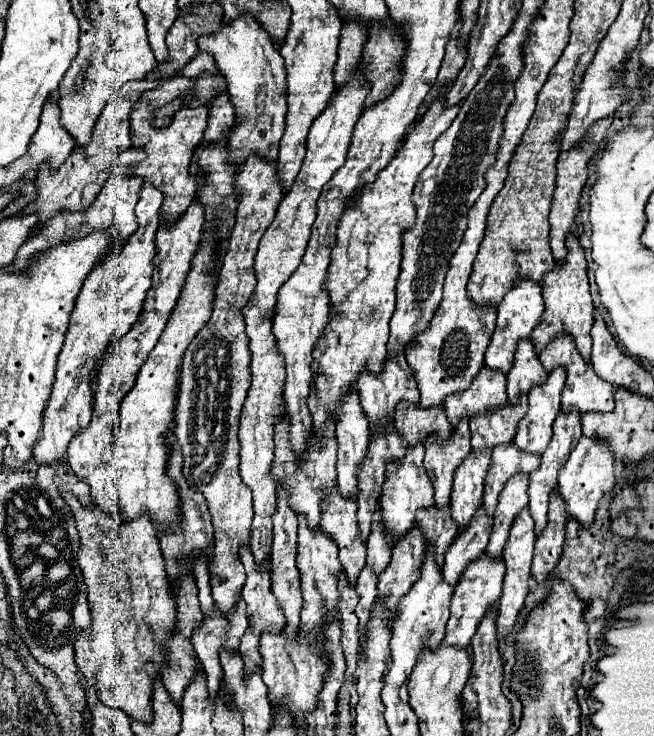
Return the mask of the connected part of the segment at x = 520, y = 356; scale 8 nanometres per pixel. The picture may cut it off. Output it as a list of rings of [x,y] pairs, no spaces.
[[[526,340],[516,350],[516,360],[512,366],[512,372],[508,372],[508,402],[516,404],[522,396],[526,396],[534,386],[540,386],[546,382],[548,372],[544,372],[544,366],[540,364],[532,342]]]

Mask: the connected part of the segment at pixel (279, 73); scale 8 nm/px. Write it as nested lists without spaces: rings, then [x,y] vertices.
[[[242,16],[230,26],[222,24],[216,36],[200,38],[198,46],[214,56],[216,66],[224,72],[232,104],[236,104],[236,132],[232,132],[232,140],[228,142],[228,148],[232,148],[232,162],[242,164],[250,152],[276,160],[288,104],[286,68],[278,48],[268,40],[268,34],[256,20],[252,20],[252,16]]]

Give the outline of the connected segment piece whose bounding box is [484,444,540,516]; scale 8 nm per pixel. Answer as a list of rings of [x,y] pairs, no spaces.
[[[510,444],[508,448],[496,448],[492,452],[492,464],[488,470],[488,480],[484,482],[484,510],[488,516],[494,516],[498,496],[504,488],[504,484],[516,476],[516,474],[530,474],[540,468],[540,456],[524,456],[516,448],[516,444]]]

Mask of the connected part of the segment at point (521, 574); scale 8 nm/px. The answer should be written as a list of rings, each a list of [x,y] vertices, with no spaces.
[[[528,510],[520,512],[518,518],[514,520],[512,524],[512,530],[510,530],[510,536],[508,536],[508,544],[504,546],[504,564],[506,564],[506,578],[504,578],[504,592],[502,592],[502,598],[500,598],[500,606],[498,606],[498,618],[496,618],[496,636],[498,638],[506,638],[516,620],[518,620],[518,614],[524,606],[524,600],[530,592],[530,564],[532,564],[532,554],[534,554],[534,540],[536,540],[536,534],[534,534],[534,524],[532,524],[532,516]]]

